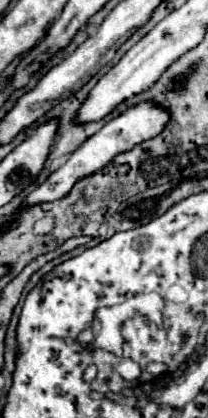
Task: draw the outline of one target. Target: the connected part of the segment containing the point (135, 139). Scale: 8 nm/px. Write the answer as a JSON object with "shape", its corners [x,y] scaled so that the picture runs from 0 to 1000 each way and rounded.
{"shape":[[[697,242],[678,251],[649,251],[649,256],[611,261],[563,285],[534,285],[524,294],[505,294],[505,304],[486,313],[466,313],[447,328],[428,328],[409,342],[389,342],[341,366],[341,376],[322,380],[313,395],[293,395],[284,404],[264,404],[168,457],[149,457],[120,471],[120,481],[101,486],[101,500],[91,505],[130,505],[159,490],[245,486],[245,481],[274,481],[274,476],[313,471],[341,457],[341,447],[389,423],[418,423],[418,419],[457,414],[466,404],[495,404],[563,366],[620,361],[620,356],[639,356],[639,347],[659,347],[659,342],[697,337],[697,333],[745,328],[755,318],[774,318],[774,309],[793,309],[793,289],[813,289],[813,270],[793,270],[793,261],[774,261],[774,256],[745,256],[726,242]]]}

